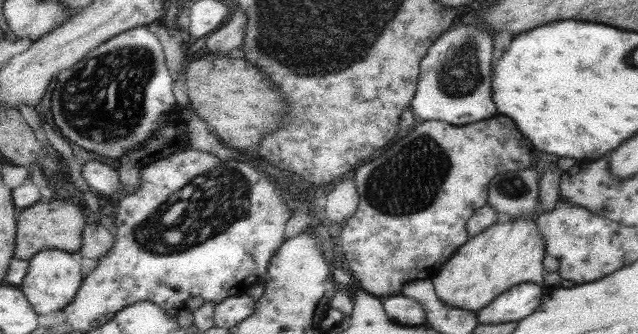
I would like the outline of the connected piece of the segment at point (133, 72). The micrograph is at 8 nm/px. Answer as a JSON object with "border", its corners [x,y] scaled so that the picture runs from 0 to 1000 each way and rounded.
{"border":[[[227,78],[212,81],[161,123],[110,207],[97,210],[85,231],[75,278],[77,362],[96,404],[122,440],[163,470],[187,476],[227,425],[252,362],[259,359],[260,338],[271,335],[273,290],[266,260],[270,228],[260,201],[248,114]]]}

